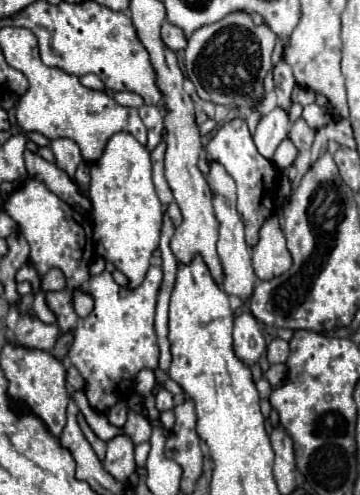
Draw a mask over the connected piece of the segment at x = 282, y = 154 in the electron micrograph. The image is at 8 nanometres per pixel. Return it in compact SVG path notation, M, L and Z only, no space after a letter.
M283 139L281 145L279 145L277 151L275 151L273 163L275 163L281 171L285 171L285 169L295 161L295 157L297 157L297 149L295 149L295 145L291 143L291 139Z

